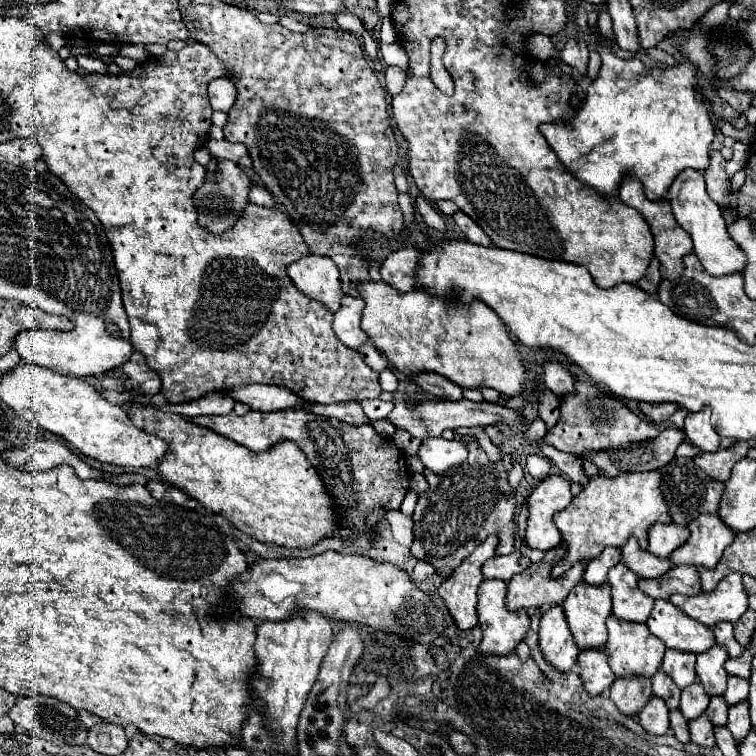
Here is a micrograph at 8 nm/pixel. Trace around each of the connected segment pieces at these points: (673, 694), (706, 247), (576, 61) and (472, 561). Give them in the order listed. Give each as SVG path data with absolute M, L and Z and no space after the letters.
M658 671L654 677L652 677L652 691L656 697L664 699L668 709L670 711L676 711L678 709L678 703L680 703L680 689L672 683L672 679L668 679L662 671Z
M686 169L682 171L676 181L672 183L670 191L670 205L674 211L674 217L678 225L690 233L694 241L694 253L700 259L702 267L716 277L722 275L732 275L732 273L742 273L746 267L746 255L744 251L732 241L726 229L726 221L722 217L720 207L708 197L706 193L706 183L704 183L704 173L696 169Z
M570 39L562 51L562 61L572 65L578 73L586 75L588 73L588 47L584 41Z
M492 535L480 543L480 547L476 547L476 551L464 559L464 563L440 585L438 593L444 599L456 627L460 631L472 629L478 625L478 617L476 617L476 591L478 585L482 583L482 563L494 557L494 547L496 547L496 539L492 539Z

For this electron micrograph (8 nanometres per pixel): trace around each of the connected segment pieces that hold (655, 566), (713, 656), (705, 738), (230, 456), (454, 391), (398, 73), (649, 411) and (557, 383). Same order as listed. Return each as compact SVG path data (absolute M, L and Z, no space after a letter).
M628 539L622 547L622 563L634 571L640 579L642 577L660 577L670 569L668 559L660 559L650 551L640 549L636 539Z
M714 645L708 651L698 655L696 675L710 697L722 695L726 689L726 679L728 679L728 673L724 671L726 659L728 659L728 653L720 645Z
M702 715L700 719L694 719L692 723L688 723L690 729L690 739L692 743L696 743L698 747L714 747L714 725L710 723L710 719L706 715Z
M130 401L126 403L126 407L128 407L128 417L136 427L154 433L168 445L176 445L174 451L168 451L158 461L156 469L162 475L162 479L182 489L188 497L200 501L206 509L230 519L230 523L238 527L242 533L262 543L274 543L282 547L312 547L316 541L336 531L332 527L332 503L328 503L328 495L324 495L324 485L320 483L320 477L316 475L314 467L306 461L306 455L300 451L300 447L296 447L296 443L284 443L272 447L272 451L254 453L234 443L232 439L218 435L208 427L188 423L188 419L178 413L164 413L164 423L162 423L156 417L156 407L152 405Z
M420 373L420 375L412 377L412 381L418 383L424 391L436 395L438 399L450 399L450 401L460 401L462 399L462 387L458 387L456 383L444 379L442 375Z
M388 67L386 69L386 91L390 95L396 95L402 89L404 79L406 79L406 73L400 67Z
M670 402L640 403L640 411L656 424L667 421L678 407L677 404Z
M552 359L552 361L546 363L546 367L544 367L544 383L558 397L568 397L568 393L576 391L574 377L556 359Z

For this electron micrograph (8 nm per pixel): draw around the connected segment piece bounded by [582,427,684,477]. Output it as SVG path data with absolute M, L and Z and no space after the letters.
M668 427L656 439L646 443L634 443L630 447L620 447L620 449L586 451L582 455L582 461L594 463L600 475L608 477L616 477L620 473L654 471L674 459L674 451L682 441L684 441L684 431Z

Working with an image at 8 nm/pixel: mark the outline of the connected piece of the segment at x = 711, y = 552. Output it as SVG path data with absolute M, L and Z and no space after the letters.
M700 515L690 525L690 539L670 555L670 563L676 565L694 565L714 569L720 561L724 549L732 543L734 531L728 531L720 523L718 515Z

